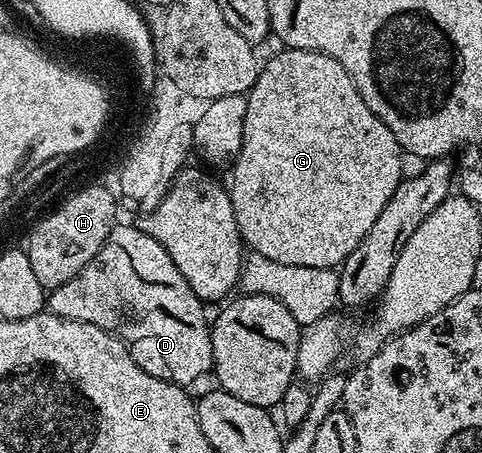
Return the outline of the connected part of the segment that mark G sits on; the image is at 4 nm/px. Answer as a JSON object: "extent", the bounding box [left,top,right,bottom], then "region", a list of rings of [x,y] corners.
{"extent":[230,49,402,268],"region":[[[281,49],[275,53],[268,62],[259,67],[256,75],[256,82],[252,85],[251,90],[246,95],[248,103],[246,104],[246,118],[244,126],[244,135],[241,140],[240,154],[236,161],[231,163],[232,182],[230,181],[230,193],[232,203],[234,204],[234,216],[238,220],[240,236],[244,239],[244,245],[253,254],[261,254],[269,260],[276,260],[281,264],[302,265],[311,268],[339,268],[344,265],[344,261],[362,244],[362,236],[370,232],[374,220],[386,208],[386,200],[394,196],[394,188],[398,188],[401,182],[400,177],[400,156],[402,148],[398,140],[394,140],[394,132],[366,108],[366,100],[358,92],[350,72],[338,64],[330,56],[322,52],[313,50],[289,50]]]}

